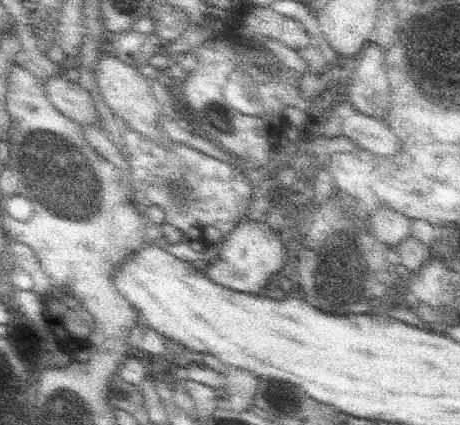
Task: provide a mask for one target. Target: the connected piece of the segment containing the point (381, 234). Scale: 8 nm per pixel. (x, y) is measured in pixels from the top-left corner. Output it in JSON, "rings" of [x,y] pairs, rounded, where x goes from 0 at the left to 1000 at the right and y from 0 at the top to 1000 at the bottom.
{"rings":[[[826,489],[809,508],[809,555],[817,555],[843,584],[852,579],[852,588],[861,588],[861,579],[870,579],[883,560],[896,555],[891,527],[896,527],[891,513]]]}

